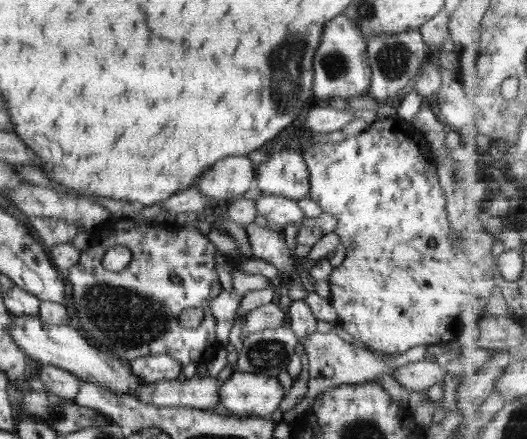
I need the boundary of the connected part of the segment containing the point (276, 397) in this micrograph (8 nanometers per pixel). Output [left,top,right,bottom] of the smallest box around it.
[219,370,286,417]

